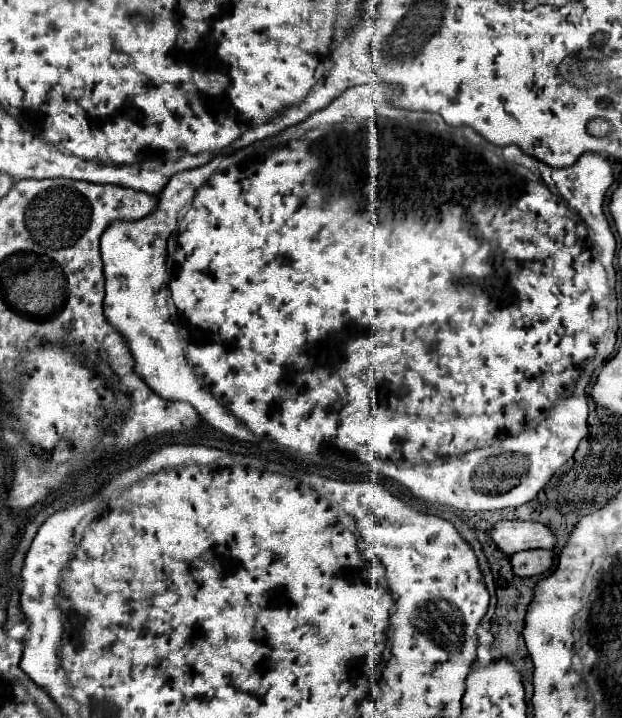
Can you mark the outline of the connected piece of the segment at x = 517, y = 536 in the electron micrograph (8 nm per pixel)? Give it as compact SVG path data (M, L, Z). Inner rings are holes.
M501 521L491 537L509 555L527 549L553 549L557 543L549 527L533 521Z

